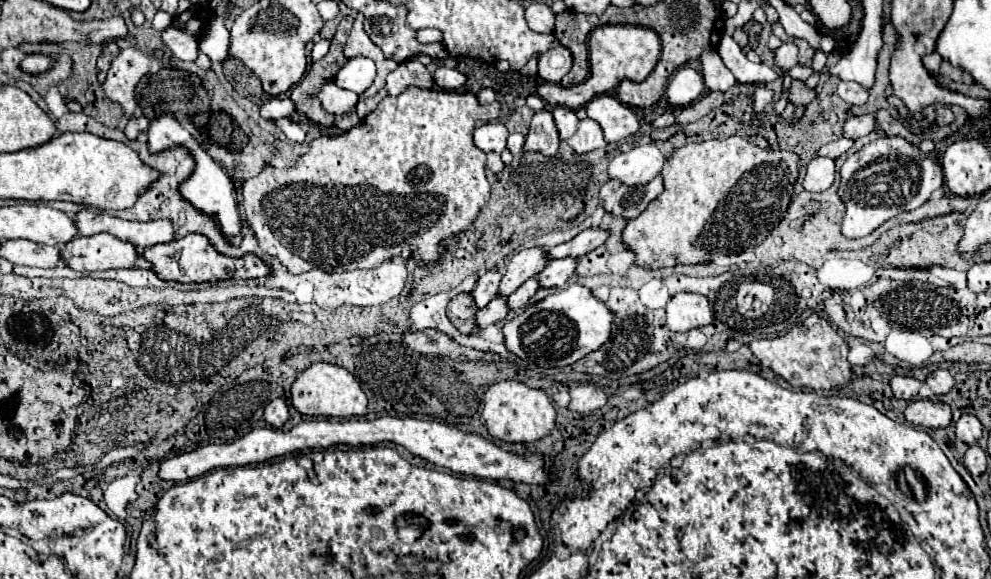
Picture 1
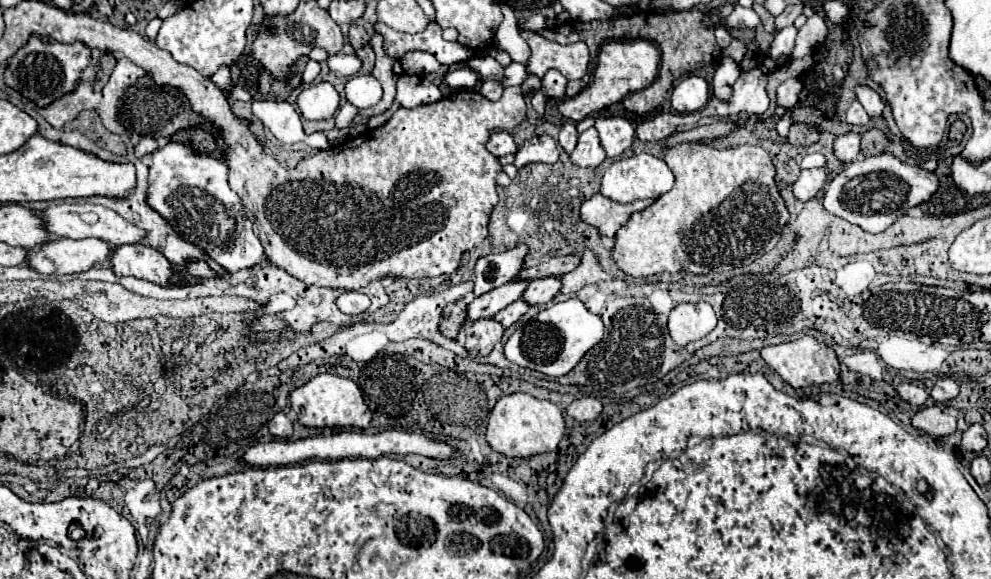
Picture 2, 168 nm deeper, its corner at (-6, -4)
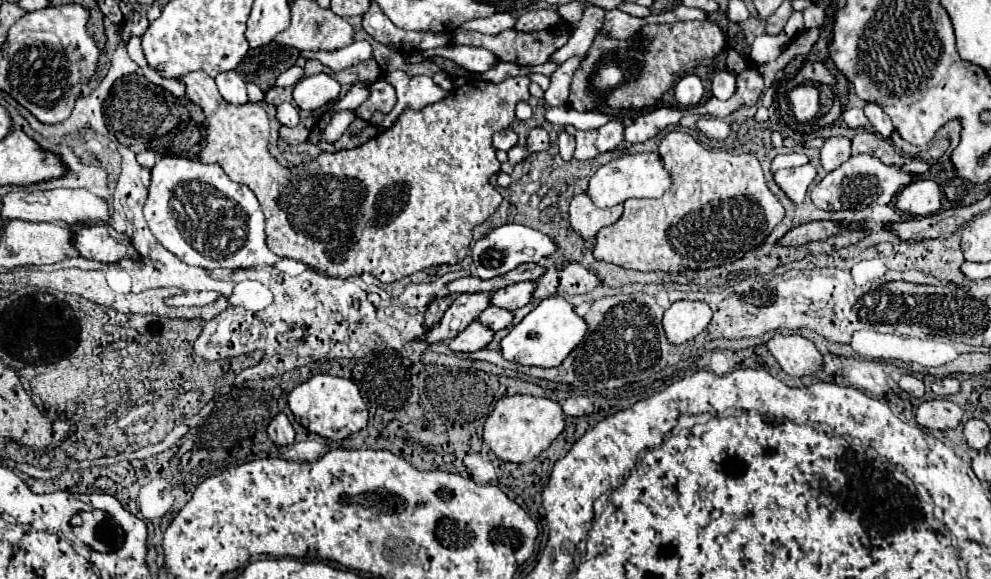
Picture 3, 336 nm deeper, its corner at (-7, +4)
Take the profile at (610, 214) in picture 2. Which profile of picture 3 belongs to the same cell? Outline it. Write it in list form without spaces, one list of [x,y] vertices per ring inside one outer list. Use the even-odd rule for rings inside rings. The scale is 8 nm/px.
[[[578,194],[570,200],[570,226],[580,238],[590,240],[596,232],[608,224],[614,224],[622,214],[622,204],[612,208],[598,208],[586,194]]]

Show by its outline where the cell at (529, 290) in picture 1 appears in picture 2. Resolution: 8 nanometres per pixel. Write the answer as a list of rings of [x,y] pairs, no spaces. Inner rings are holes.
[[[515,300],[513,304],[509,304],[505,310],[501,310],[499,314],[495,314],[493,318],[497,320],[497,322],[501,322],[505,328],[509,328],[511,324],[515,324],[525,312],[529,310],[529,304],[525,304],[525,300]]]

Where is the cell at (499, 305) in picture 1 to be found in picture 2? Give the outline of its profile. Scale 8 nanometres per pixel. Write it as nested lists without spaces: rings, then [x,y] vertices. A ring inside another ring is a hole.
[[[481,318],[473,324],[465,326],[467,330],[467,342],[465,348],[471,352],[471,356],[487,356],[497,342],[501,342],[501,336],[505,328],[497,324],[493,318]]]

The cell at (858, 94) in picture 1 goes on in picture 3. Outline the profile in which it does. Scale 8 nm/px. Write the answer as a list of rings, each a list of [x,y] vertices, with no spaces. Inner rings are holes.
[[[848,108],[848,110],[844,110],[842,120],[844,120],[844,124],[848,128],[864,128],[868,124],[868,120],[866,120],[866,116],[864,116],[864,112],[860,108]]]

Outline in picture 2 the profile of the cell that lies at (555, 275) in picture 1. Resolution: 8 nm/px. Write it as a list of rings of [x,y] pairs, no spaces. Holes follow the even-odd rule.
[[[549,276],[545,280],[533,280],[529,288],[523,292],[523,298],[535,306],[535,304],[547,304],[561,292],[561,278]]]

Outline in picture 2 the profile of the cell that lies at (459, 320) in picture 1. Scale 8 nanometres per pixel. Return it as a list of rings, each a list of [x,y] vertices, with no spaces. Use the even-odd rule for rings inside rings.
[[[455,302],[453,312],[451,312],[451,306],[447,306],[441,314],[441,326],[439,326],[441,334],[447,338],[457,338],[465,322],[465,312],[467,312],[467,306],[463,302]]]

